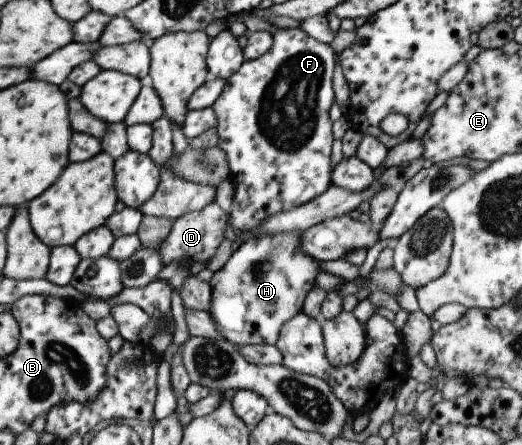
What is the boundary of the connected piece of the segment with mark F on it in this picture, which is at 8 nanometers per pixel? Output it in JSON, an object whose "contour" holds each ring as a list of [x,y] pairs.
{"contour":[[[278,29],[272,36],[272,44],[262,56],[255,59],[244,61],[240,68],[234,74],[231,74],[226,80],[224,88],[220,91],[218,98],[211,104],[211,109],[214,111],[217,123],[217,147],[221,148],[226,155],[226,160],[229,166],[229,177],[232,180],[233,194],[230,204],[230,213],[227,215],[228,224],[232,228],[232,232],[236,235],[239,233],[247,233],[256,229],[257,226],[265,220],[266,217],[272,216],[280,211],[289,211],[294,207],[306,204],[309,200],[322,194],[331,184],[329,172],[331,171],[330,153],[331,144],[333,143],[331,120],[328,115],[328,109],[334,102],[334,97],[331,87],[331,76],[334,64],[335,52],[329,44],[321,43],[319,40],[310,38],[302,29]]]}

